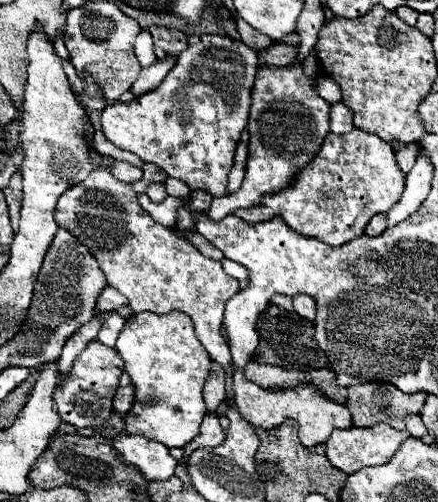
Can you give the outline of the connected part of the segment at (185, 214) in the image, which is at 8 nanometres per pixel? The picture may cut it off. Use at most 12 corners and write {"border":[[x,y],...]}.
{"border":[[177,209],[175,229],[195,227],[191,213],[187,209]]}

